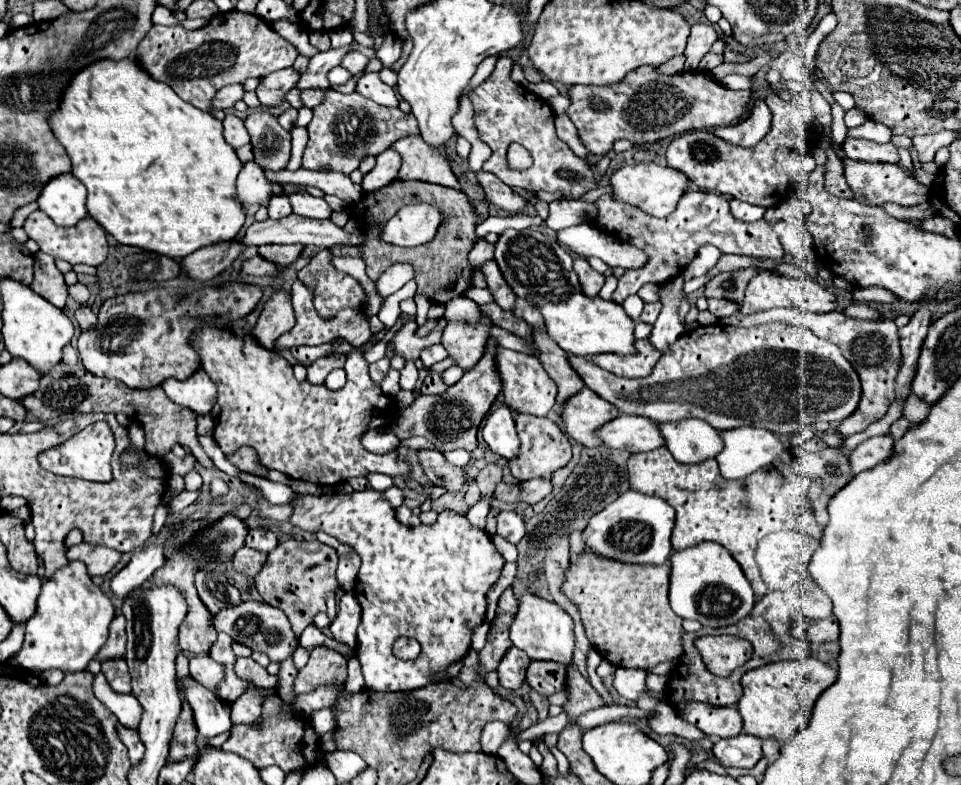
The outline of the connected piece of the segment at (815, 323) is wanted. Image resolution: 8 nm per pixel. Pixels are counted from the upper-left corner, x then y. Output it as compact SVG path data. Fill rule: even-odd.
M774 308L768 312L758 312L756 316L744 316L742 312L734 312L728 318L720 318L720 322L726 326L756 326L764 322L800 324L800 326L808 326L816 336L834 342L842 350L842 354L852 362L862 382L862 400L858 410L848 420L842 420L838 426L838 432L842 436L852 436L856 432L866 430L872 422L884 418L890 404L894 402L894 380L900 368L900 346L898 346L898 328L888 318L882 322L870 322L870 320L848 318L836 310L828 314L812 314L812 312L800 312L798 308Z

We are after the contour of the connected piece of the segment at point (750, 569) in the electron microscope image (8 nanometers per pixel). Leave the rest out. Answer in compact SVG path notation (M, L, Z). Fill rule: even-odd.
M656 448L650 452L632 454L628 460L628 472L632 490L650 496L656 494L676 510L672 550L692 548L700 542L716 542L724 546L740 564L744 576L760 598L770 588L770 564L762 566L762 548L758 546L756 550L758 540L766 534L795 530L795 550L794 546L790 548L790 544L786 544L782 550L782 556L788 558L786 566L790 566L792 571L787 578L776 578L778 582L774 582L774 588L812 586L814 578L808 572L808 564L814 552L812 540L820 542L823 530L815 519L812 502L808 500L808 490L802 490L802 478L796 478L796 470L766 466L742 480L726 480L720 476L716 460L706 460L704 464L680 464L672 458L668 448ZM764 582L768 584L768 588Z

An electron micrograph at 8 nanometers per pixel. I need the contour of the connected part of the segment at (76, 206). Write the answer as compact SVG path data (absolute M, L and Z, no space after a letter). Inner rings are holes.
M72 174L56 176L46 184L40 200L40 210L46 212L58 226L76 226L80 218L86 218L86 188Z

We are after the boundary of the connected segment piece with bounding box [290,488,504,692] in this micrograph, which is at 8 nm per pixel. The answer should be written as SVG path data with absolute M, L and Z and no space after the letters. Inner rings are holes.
M366 488L350 494L320 494L320 496L298 496L294 516L290 522L306 532L326 532L340 544L348 544L362 560L358 572L356 598L362 604L362 622L358 628L358 660L366 678L366 688L382 692L404 692L416 690L432 682L432 678L418 678L418 668L426 672L446 670L456 660L464 658L470 650L470 636L486 616L486 594L498 582L504 568L502 554L494 548L490 536L474 528L466 516L456 512L442 512L432 526L408 528L398 522L396 510L384 498L382 492ZM400 638L416 638L422 652L416 660L394 660L392 644Z

